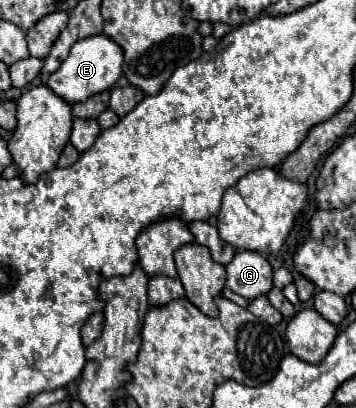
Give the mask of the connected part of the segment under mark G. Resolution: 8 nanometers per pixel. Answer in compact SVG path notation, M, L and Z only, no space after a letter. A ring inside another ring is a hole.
M250 250L236 252L234 260L226 266L226 286L246 300L254 300L272 290L272 268L268 260Z

